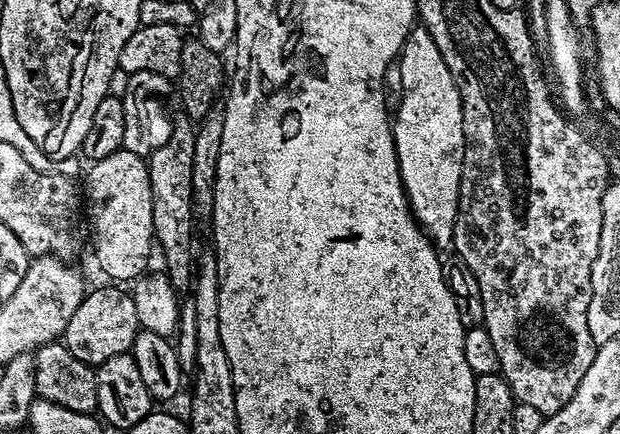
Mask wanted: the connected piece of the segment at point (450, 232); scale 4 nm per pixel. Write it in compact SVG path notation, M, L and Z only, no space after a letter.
M422 25L412 27L397 59L403 96L399 112L393 115L395 152L407 200L419 226L424 228L436 248L450 248L455 238L455 218L459 212L459 186L463 172L465 137L463 110L453 73L437 49L437 41Z

